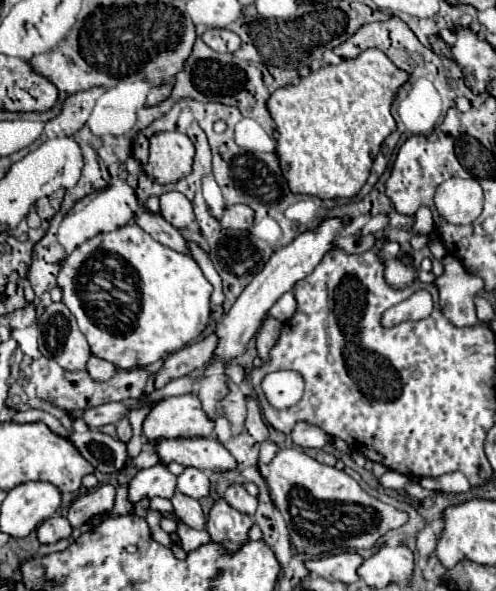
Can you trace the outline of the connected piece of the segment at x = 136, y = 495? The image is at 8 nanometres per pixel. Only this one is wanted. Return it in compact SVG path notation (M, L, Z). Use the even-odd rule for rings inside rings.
M155 465L149 469L141 469L131 481L129 481L129 501L139 503L141 499L153 499L153 497L165 497L171 499L175 495L177 477L167 469L167 465Z

